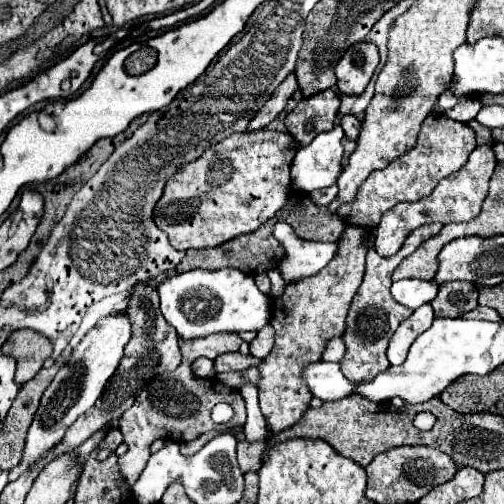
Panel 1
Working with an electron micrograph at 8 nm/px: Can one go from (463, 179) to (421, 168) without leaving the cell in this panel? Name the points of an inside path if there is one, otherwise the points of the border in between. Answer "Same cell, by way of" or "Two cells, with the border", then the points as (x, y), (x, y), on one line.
Two cells, with the border (387, 211), (391, 211), (399, 203), (417, 202), (429, 196), (444, 178), (454, 175), (466, 165), (470, 154), (477, 148), (477, 145)

